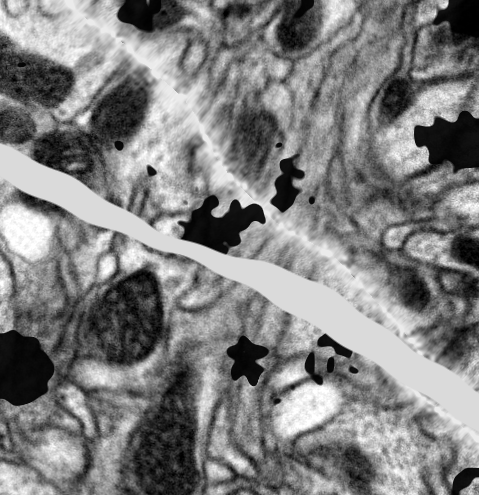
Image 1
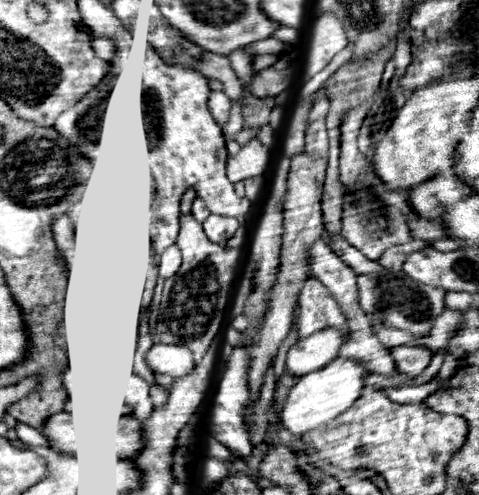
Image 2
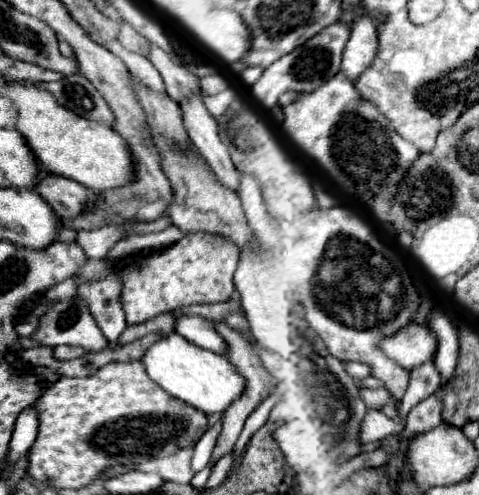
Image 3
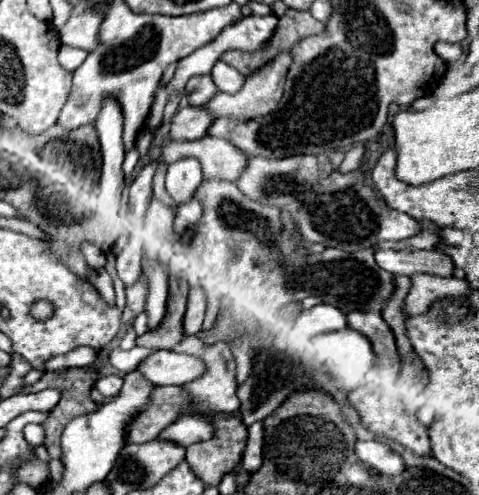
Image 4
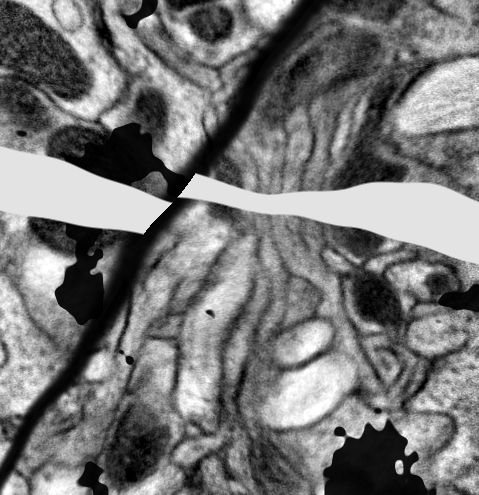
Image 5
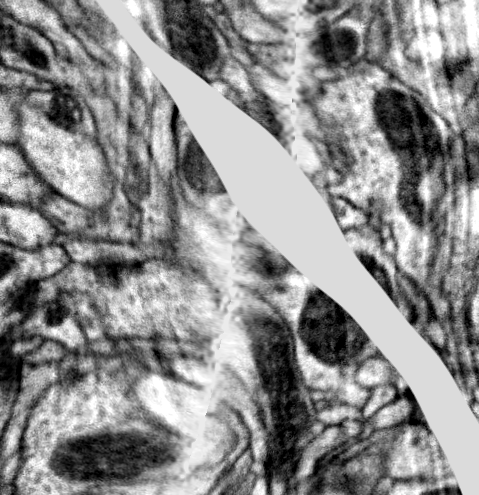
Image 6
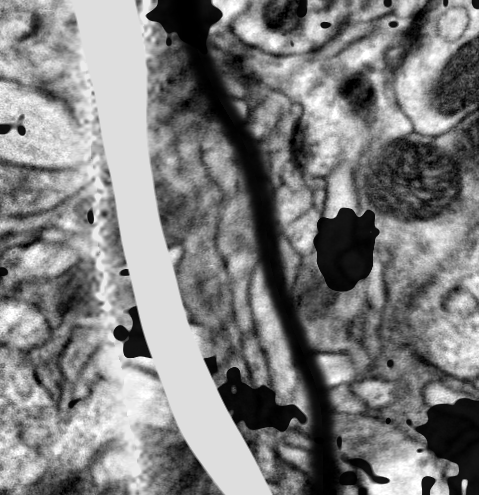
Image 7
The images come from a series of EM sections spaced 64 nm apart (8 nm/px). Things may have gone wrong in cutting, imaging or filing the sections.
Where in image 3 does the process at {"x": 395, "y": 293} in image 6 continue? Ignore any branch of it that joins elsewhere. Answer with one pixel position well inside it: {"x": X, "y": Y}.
{"x": 358, "y": 300}

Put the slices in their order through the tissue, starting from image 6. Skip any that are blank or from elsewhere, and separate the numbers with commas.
6, 3, 1, 2, 5, 7, 4

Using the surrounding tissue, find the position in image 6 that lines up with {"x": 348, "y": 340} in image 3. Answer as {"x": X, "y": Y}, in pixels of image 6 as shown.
{"x": 320, "y": 371}

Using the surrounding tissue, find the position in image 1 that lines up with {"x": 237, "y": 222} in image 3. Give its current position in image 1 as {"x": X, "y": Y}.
{"x": 269, "y": 254}

